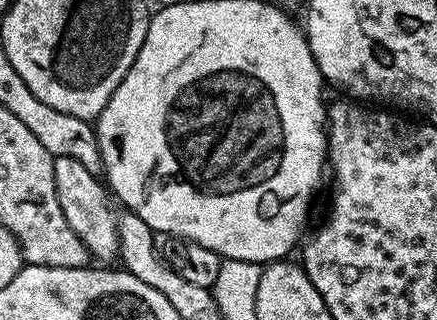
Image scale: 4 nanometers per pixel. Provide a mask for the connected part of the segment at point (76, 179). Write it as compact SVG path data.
M75 157L54 158L53 172L55 173L55 193L59 197L59 209L63 209L63 217L67 217L67 223L71 225L71 229L75 229L75 233L85 242L86 247L96 258L98 255L101 259L116 260L121 249L121 238L117 232L119 215L118 212L113 212L113 207L109 204L111 195L106 184L98 176L92 175L80 161L75 161Z

